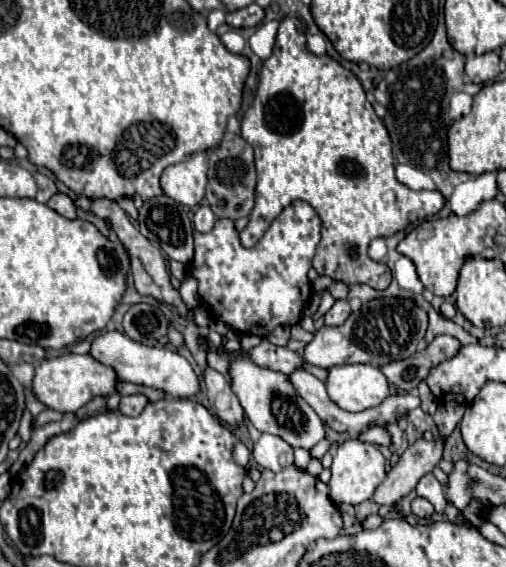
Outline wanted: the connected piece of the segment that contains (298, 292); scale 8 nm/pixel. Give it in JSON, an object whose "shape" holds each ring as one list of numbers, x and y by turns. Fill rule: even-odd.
{"shape":[[292,202,270,224,260,242,252,248,242,248,234,222,222,218,212,232,194,232,194,260,190,274,198,278,200,300,210,306,212,318,224,320,230,328,242,334,266,338,276,326,292,326,300,322,302,308,312,296,308,270,320,242,320,218,306,202]]}

